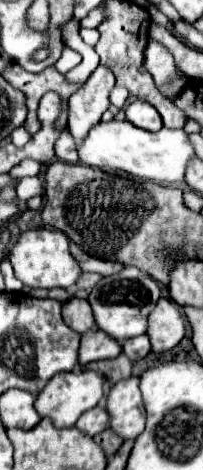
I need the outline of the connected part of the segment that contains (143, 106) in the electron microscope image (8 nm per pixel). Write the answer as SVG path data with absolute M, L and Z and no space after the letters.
M145 100L131 102L127 106L125 114L127 114L127 120L137 128L143 128L143 130L149 130L149 132L157 132L157 130L163 128L159 112Z

